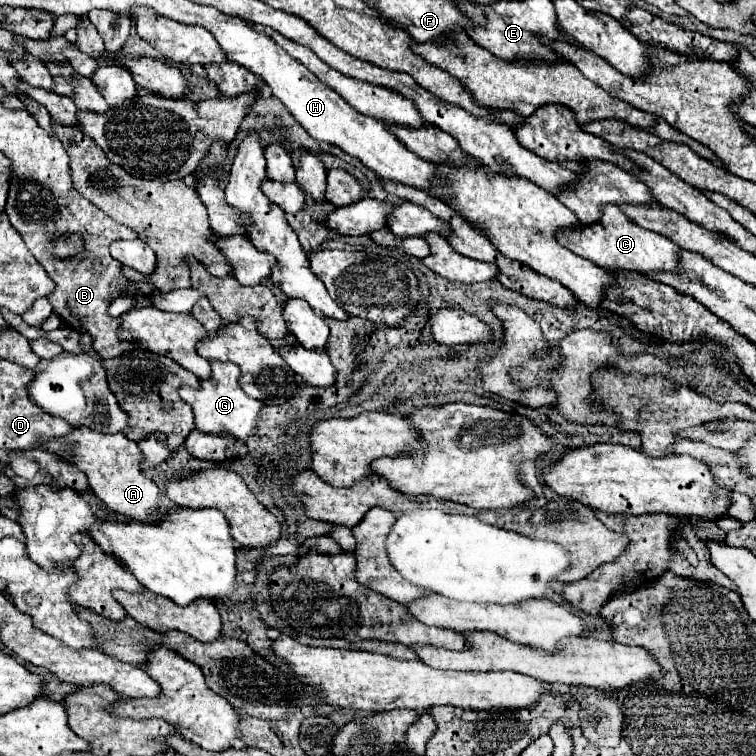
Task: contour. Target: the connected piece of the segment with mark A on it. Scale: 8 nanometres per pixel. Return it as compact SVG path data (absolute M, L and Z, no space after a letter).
M73 428L61 444L75 444L75 454L69 458L89 478L89 486L97 498L101 498L113 512L137 522L155 522L163 516L159 508L159 486L149 480L141 470L143 452L137 442L123 434L101 434L91 428Z

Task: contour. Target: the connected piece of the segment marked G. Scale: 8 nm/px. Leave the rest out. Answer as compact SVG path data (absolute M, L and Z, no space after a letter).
M211 362L213 376L209 380L201 380L201 388L181 388L179 396L193 408L195 428L205 434L227 434L235 440L247 442L253 428L259 422L259 414L263 404L251 396L247 396L241 388L241 370L237 364L215 364Z

